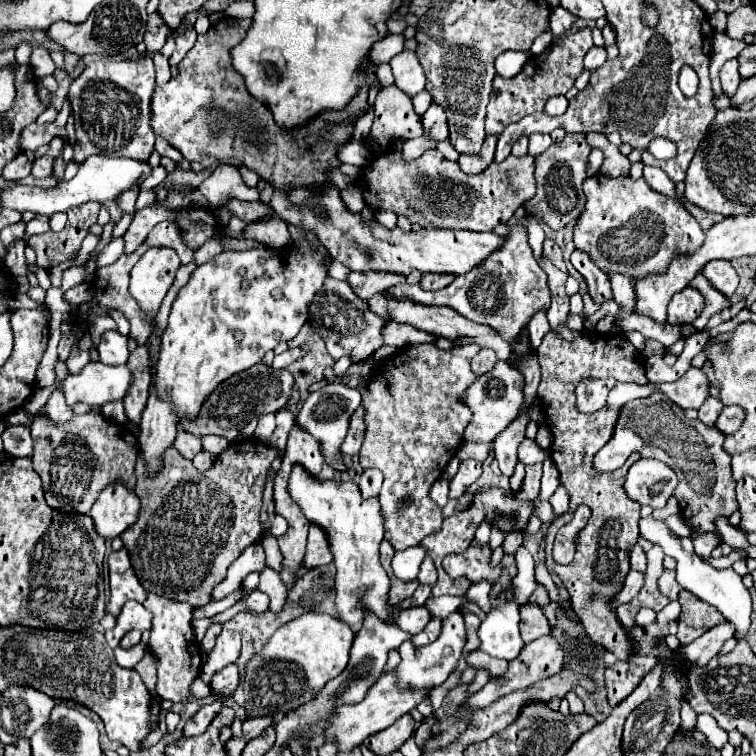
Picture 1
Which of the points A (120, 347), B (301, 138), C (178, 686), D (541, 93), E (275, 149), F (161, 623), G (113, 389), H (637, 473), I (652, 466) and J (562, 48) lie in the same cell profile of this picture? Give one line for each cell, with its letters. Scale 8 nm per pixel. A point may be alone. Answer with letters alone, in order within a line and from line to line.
A
B E
C F
D J
G
H I

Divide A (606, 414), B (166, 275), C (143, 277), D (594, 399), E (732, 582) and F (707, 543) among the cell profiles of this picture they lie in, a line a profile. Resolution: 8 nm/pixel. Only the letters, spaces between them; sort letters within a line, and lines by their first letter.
A
B C
D
E
F

